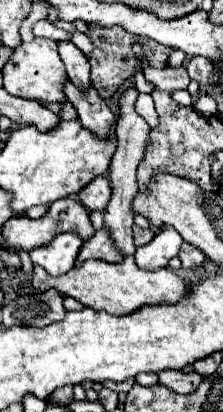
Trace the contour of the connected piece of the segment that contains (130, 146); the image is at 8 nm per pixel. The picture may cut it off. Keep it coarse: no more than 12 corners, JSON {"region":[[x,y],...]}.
{"region":[[136,87],[120,95],[112,199],[104,227],[116,249],[134,255],[136,167],[150,125],[136,113]]}

